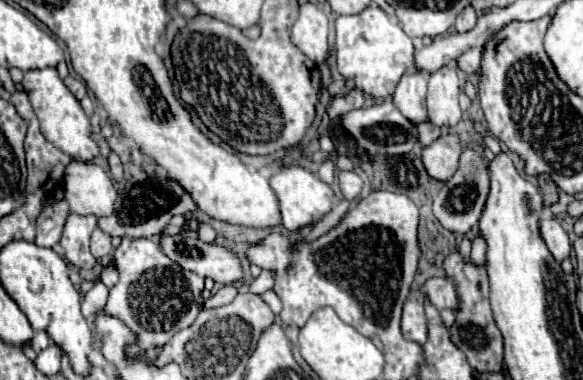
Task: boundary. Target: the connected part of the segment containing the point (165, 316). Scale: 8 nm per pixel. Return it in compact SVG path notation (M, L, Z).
M122 239L114 253L114 263L120 281L110 289L104 313L120 317L138 335L138 345L130 347L128 353L166 345L176 331L194 323L204 303L204 279L168 259L156 239Z

